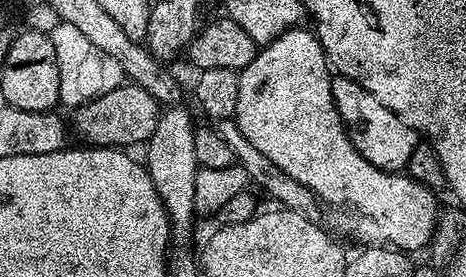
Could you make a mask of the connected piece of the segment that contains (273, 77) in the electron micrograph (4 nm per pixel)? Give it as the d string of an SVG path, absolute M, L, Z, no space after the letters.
M302 29L285 31L263 45L255 53L252 64L241 70L238 76L240 92L236 95L233 121L237 122L240 132L248 136L250 143L256 147L256 152L264 152L264 156L268 156L268 160L272 160L276 168L288 172L288 176L304 184L304 188L313 190L319 203L355 214L354 234L362 244L385 244L403 252L418 250L421 246L422 249L429 247L440 209L440 203L434 199L437 198L435 191L420 185L405 173L376 168L368 164L368 160L364 160L360 152L356 152L332 100L332 67L326 61L326 53L318 43L318 35L309 29Z

